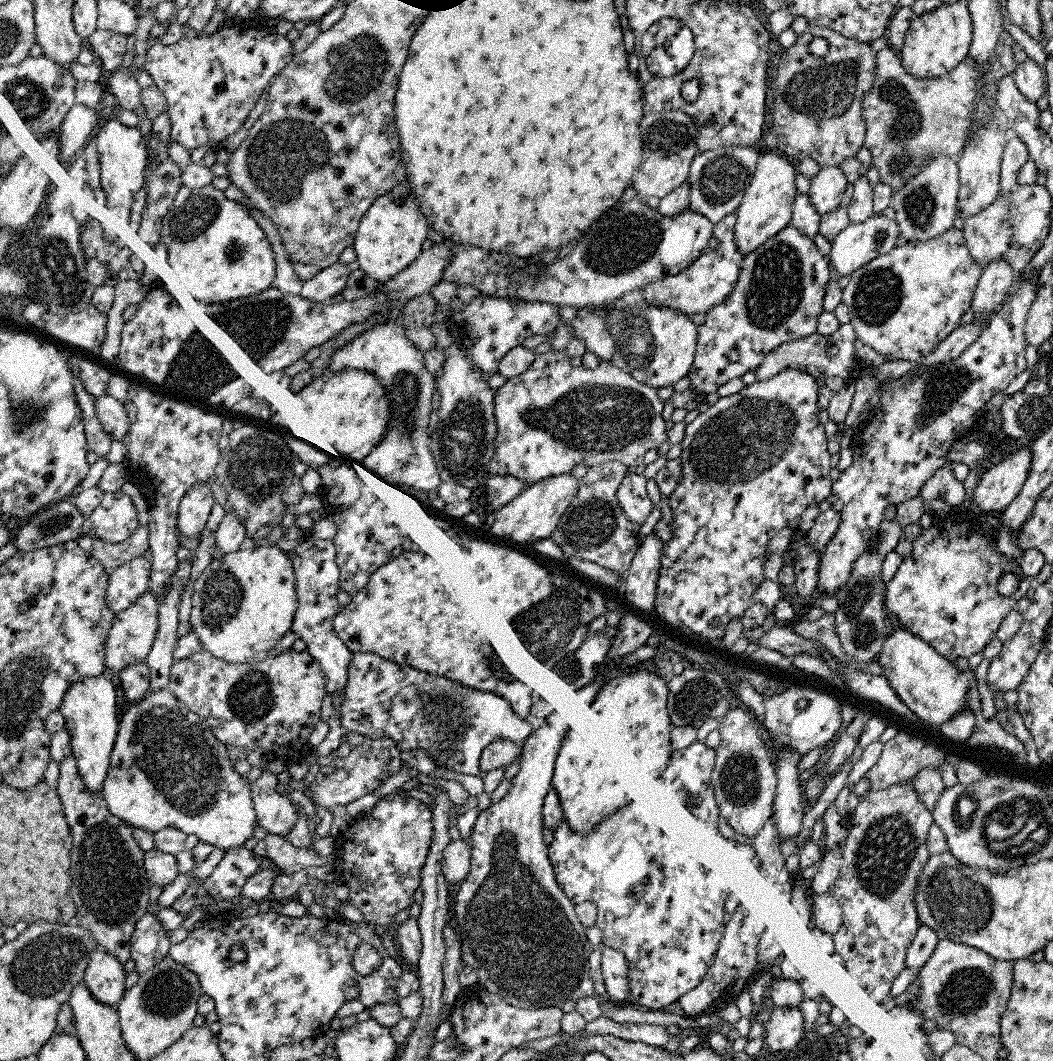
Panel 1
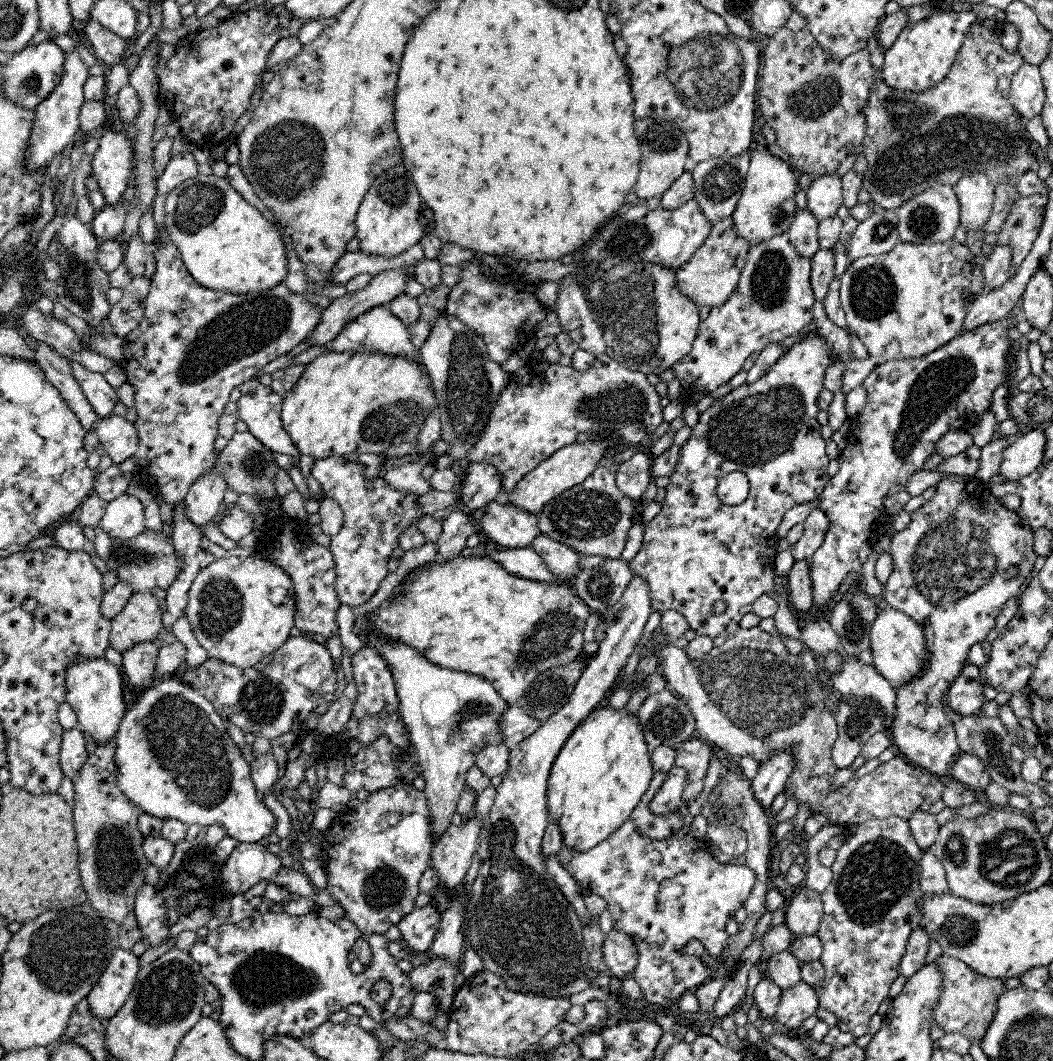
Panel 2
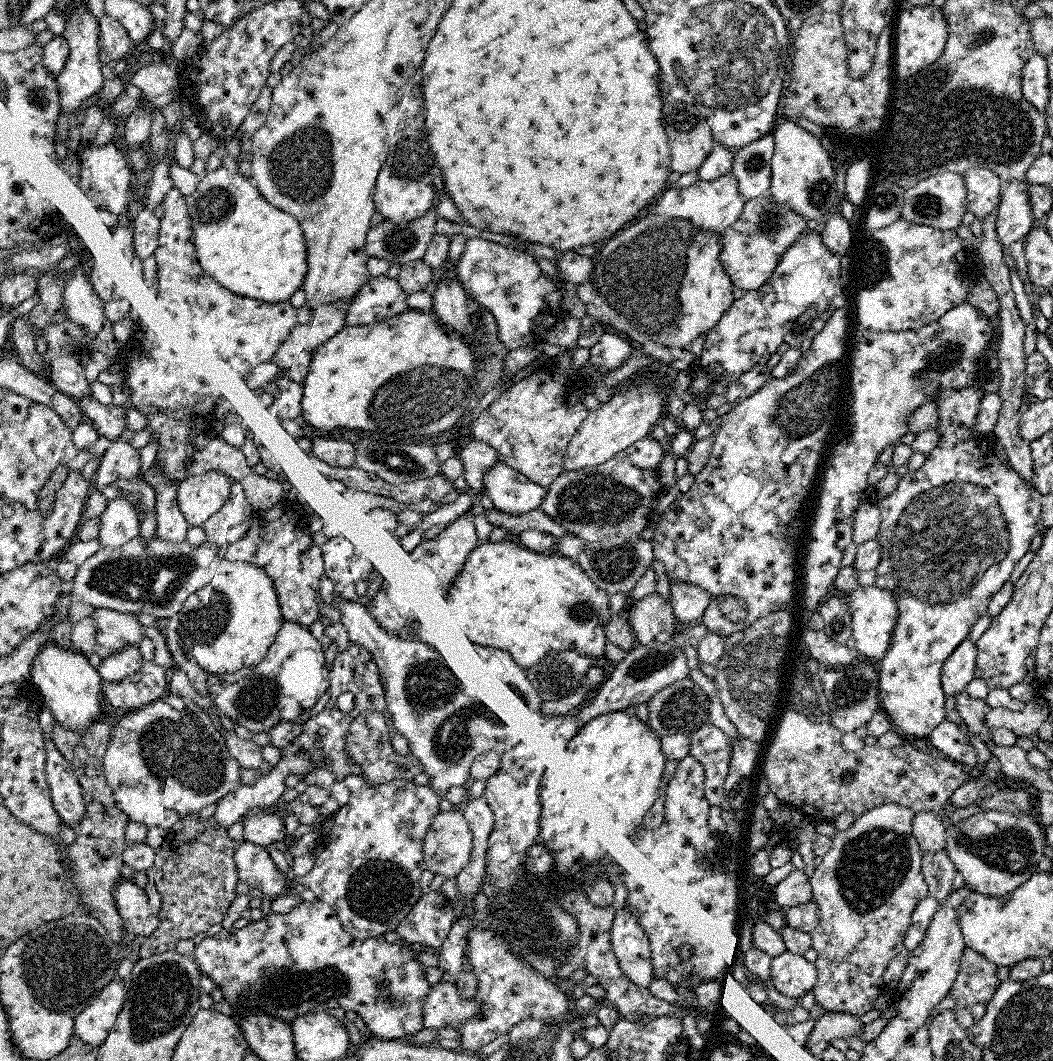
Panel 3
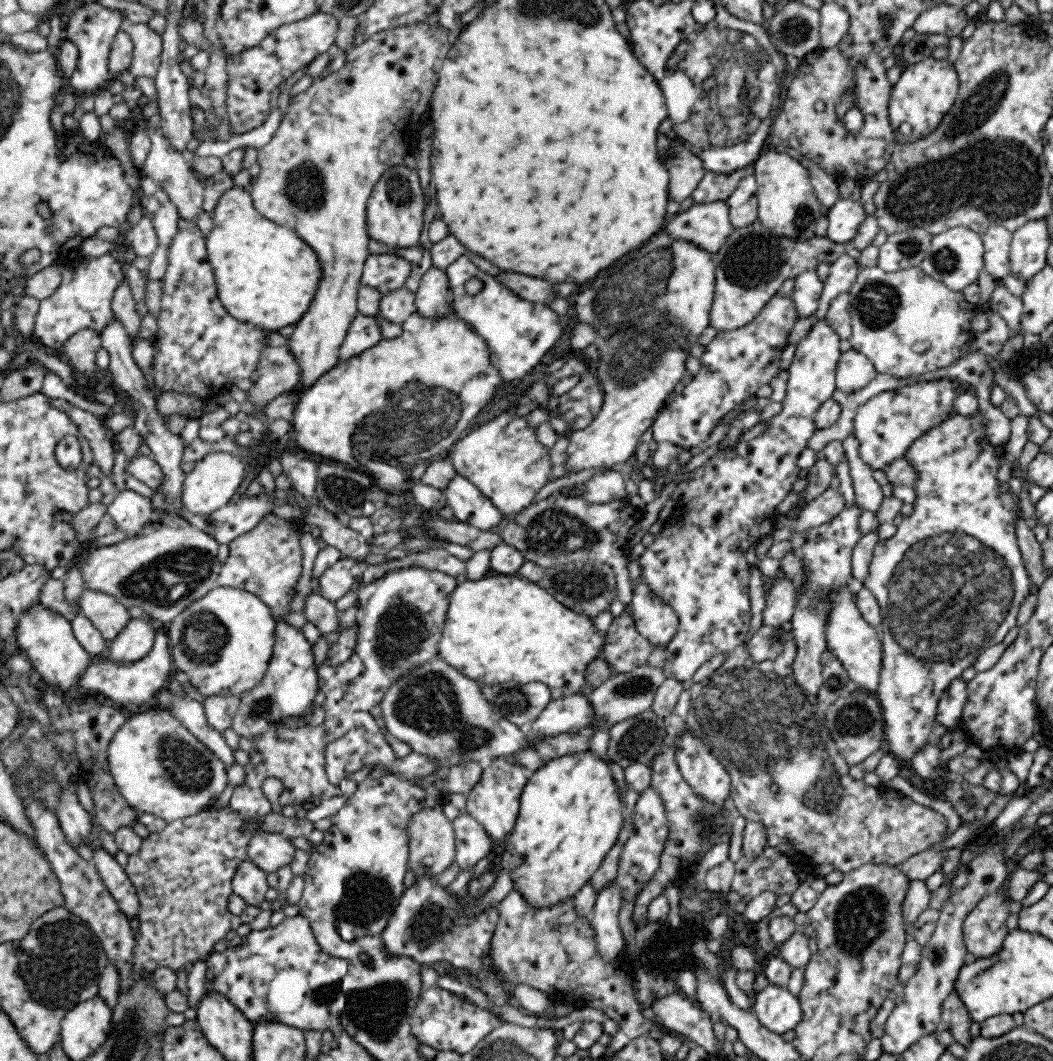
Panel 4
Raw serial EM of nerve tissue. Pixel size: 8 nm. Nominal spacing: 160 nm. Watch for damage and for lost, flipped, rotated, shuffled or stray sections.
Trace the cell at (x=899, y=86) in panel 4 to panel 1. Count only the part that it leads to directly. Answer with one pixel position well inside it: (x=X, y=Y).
(x=936, y=42)

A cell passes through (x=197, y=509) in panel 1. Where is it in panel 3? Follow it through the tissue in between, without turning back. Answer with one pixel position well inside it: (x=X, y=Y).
(x=202, y=496)

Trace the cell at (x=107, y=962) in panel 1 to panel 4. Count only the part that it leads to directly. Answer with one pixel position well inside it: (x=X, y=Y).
(x=86, y=1030)

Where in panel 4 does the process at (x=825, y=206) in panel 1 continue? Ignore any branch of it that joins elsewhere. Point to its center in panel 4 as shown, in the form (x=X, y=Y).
(x=844, y=218)

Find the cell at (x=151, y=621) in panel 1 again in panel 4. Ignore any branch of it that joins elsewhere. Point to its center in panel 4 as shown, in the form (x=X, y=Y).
(x=109, y=614)

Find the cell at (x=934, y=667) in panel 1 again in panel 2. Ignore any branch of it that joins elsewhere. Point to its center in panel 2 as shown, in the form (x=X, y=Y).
(x=898, y=652)

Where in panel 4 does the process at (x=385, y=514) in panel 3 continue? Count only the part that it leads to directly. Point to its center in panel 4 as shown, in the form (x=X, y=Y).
(x=334, y=583)

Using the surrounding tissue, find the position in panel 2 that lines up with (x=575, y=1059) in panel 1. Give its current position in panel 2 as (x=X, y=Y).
(x=581, y=1056)

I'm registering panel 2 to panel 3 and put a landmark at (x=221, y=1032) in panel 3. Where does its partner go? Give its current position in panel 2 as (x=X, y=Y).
(x=223, y=1032)

